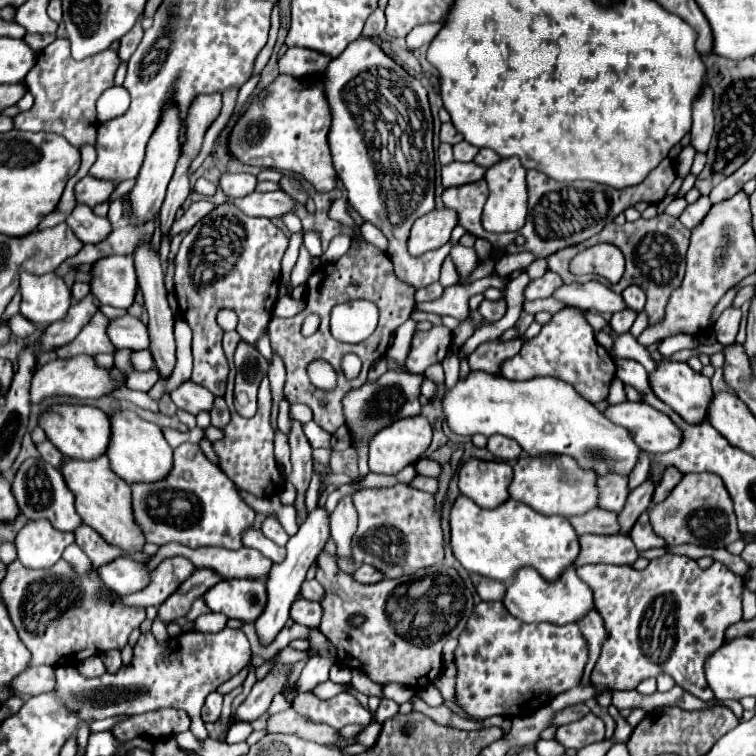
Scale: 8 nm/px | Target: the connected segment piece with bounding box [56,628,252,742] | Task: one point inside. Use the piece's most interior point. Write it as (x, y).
(181, 675)

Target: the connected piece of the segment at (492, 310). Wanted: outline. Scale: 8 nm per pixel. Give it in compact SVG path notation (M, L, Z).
M482 300L478 312L486 322L498 322L506 314L506 300Z

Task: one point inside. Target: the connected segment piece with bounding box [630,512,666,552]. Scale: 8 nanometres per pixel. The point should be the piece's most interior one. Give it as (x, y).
(644, 537)

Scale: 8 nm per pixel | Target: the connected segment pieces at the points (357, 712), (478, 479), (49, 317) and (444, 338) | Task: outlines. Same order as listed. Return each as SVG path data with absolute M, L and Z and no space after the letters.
M308 690L296 696L294 710L312 722L324 722L336 730L348 724L368 726L372 720L370 710L364 708L350 692L342 692L330 700L322 700L312 690Z
M478 458L468 460L458 470L460 492L474 500L480 508L500 506L510 498L508 486L512 482L512 466L504 464L506 462L486 462Z
M22 274L20 276L20 292L22 292L22 304L20 312L36 324L48 326L52 322L58 322L66 318L72 302L70 288L64 284L62 278L44 274Z
M432 326L428 332L416 332L406 358L406 370L424 374L430 364L442 362L452 344L452 332L446 326Z

